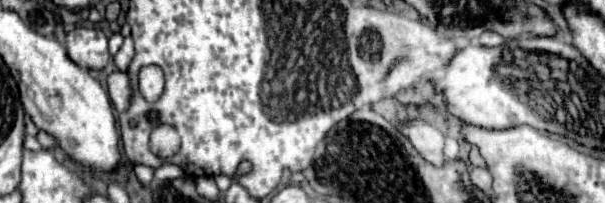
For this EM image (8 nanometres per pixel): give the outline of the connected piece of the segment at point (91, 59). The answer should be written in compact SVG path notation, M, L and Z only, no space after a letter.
M77 27L67 33L67 57L83 69L103 71L109 61L107 37L99 29Z

